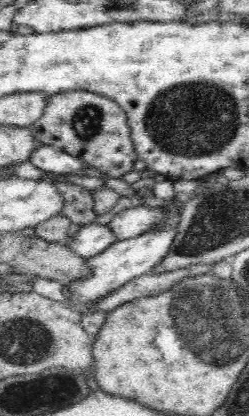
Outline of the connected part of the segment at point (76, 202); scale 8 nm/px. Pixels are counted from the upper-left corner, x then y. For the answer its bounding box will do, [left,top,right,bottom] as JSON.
[53,180,98,226]

